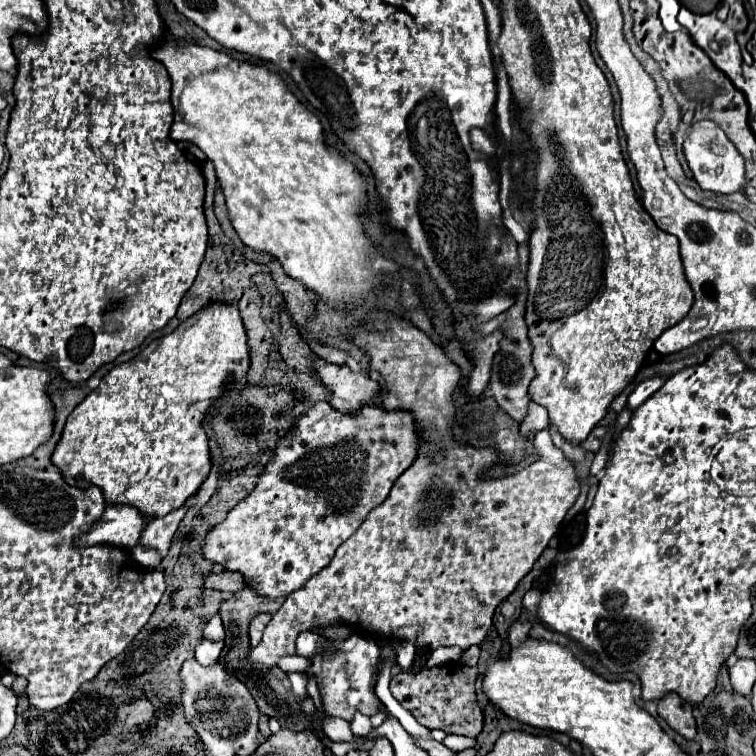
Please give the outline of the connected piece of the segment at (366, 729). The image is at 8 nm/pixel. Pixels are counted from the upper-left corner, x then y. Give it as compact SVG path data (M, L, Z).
M355 713L349 725L351 725L351 731L355 735L369 735L373 731L373 725L371 725L369 717L367 715L361 715L361 713Z

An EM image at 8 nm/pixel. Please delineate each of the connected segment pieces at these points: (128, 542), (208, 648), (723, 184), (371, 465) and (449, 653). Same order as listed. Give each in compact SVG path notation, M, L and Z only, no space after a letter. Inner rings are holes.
M109 505L103 513L103 517L93 525L93 529L89 531L89 535L83 537L85 545L97 545L97 543L109 543L115 547L135 547L139 543L141 537L141 529L145 529L145 517L141 513L137 513L135 507L131 505Z
M201 639L201 643L195 647L195 659L197 659L201 665L217 663L221 649L223 649L223 643L213 643L213 641Z
M703 119L703 121L697 121L695 125L691 125L691 129L685 135L683 153L687 157L689 169L693 171L693 179L699 183L701 189L713 191L713 193L723 193L723 195L743 191L743 187L747 183L743 157L735 149L735 145L727 139L723 129L717 127L717 123Z
M323 401L317 403L305 415L301 415L301 419L297 419L297 423L295 423L295 429L285 439L279 441L275 457L267 463L265 471L261 473L261 477L255 485L255 489L251 491L251 495L247 495L241 503L237 503L227 513L225 521L221 521L219 525L215 525L211 529L211 533L205 539L205 547L203 547L205 557L213 563L223 565L227 571L239 571L243 575L245 583L249 587L253 587L259 595L265 595L265 597L271 597L271 599L291 595L295 589L305 585L317 571L321 571L333 559L335 549L359 529L359 525L369 515L369 511L385 501L385 497L389 495L395 479L401 475L401 471L405 471L415 461L415 455L417 455L417 435L415 435L415 431L417 431L417 427L413 423L411 413L407 413L407 411L385 411L385 409L379 409L379 407L373 407L373 405L365 405L359 413L345 415L345 413L337 411L335 407L331 407L329 403L323 403Z
M439 647L429 655L429 659L425 661L425 667L435 667L435 665L457 661L461 657L461 653L463 653L463 649L459 649L459 647Z

